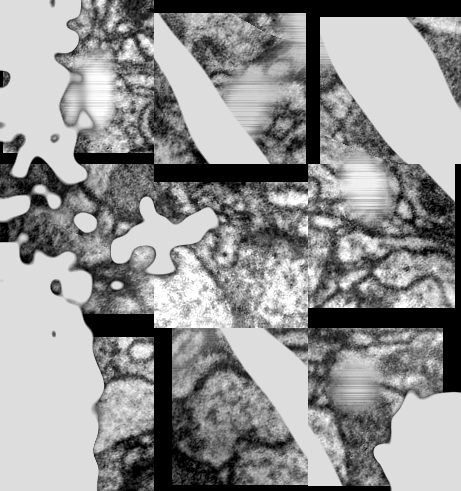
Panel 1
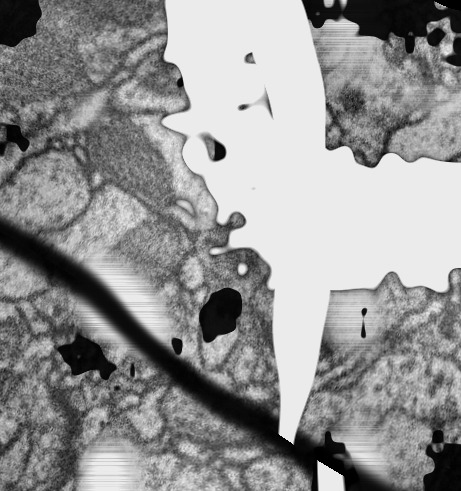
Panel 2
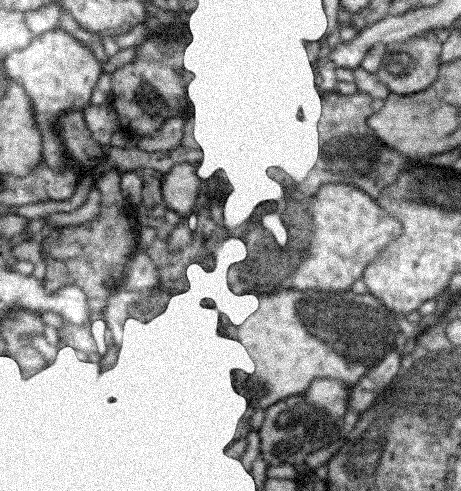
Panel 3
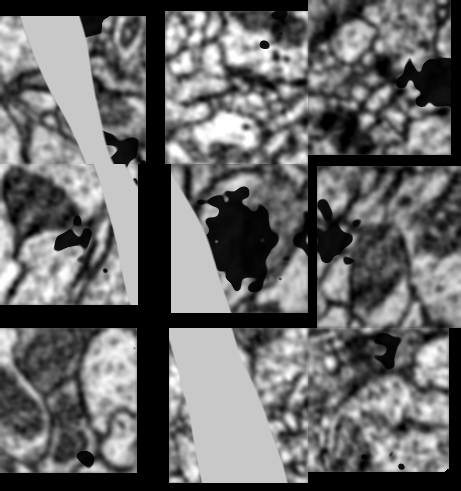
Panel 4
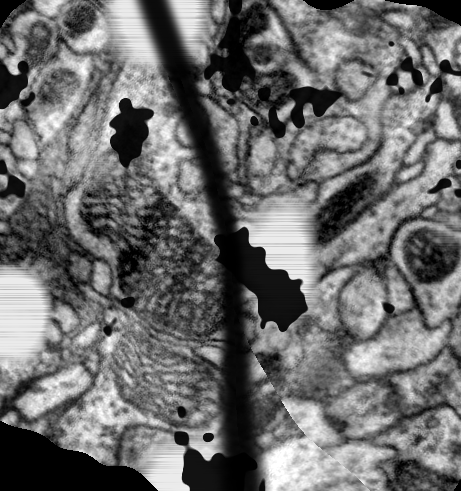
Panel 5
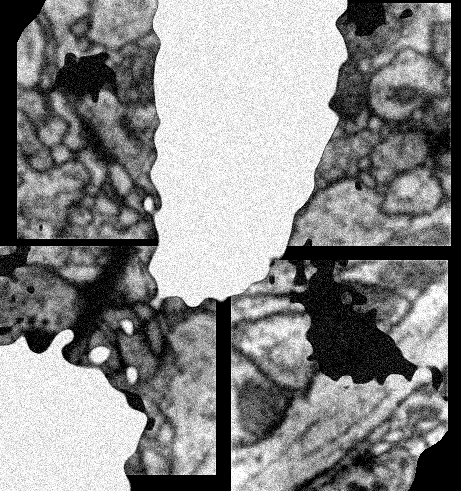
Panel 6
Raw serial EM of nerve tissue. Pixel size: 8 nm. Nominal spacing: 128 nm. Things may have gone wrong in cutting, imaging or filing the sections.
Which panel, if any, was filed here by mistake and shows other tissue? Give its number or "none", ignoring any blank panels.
5

